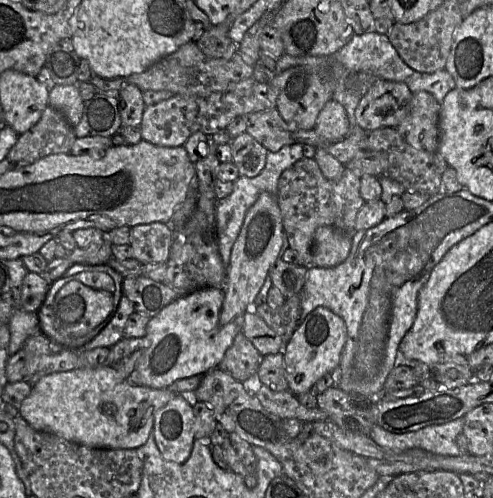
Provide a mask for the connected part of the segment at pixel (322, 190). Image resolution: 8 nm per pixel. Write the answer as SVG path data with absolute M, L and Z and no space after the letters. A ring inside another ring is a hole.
M302 158L287 168L278 181L277 201L289 247L297 252L302 266L315 267L313 262L313 236L317 228L332 226L342 232L354 232L356 216L365 203L360 195L360 178L345 168L340 180L326 179L314 158Z

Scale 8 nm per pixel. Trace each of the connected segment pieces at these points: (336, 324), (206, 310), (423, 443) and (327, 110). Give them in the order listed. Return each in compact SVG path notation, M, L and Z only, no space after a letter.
M317 307L304 317L285 344L285 376L288 391L295 396L309 392L325 375L339 367L347 340L347 330L341 317L325 307Z
M204 288L178 297L151 318L146 328L148 347L128 381L155 389L168 388L175 381L204 375L217 368L235 337L242 333L242 319L220 325L224 288Z
M464 418L441 425L432 425L417 431L396 434L381 426L372 427L370 437L379 446L393 452L421 449L433 454L461 456L457 437L463 433Z
M335 100L327 102L316 119L314 130L329 143L344 139L351 131L351 125L343 105Z

